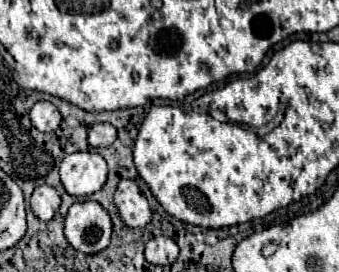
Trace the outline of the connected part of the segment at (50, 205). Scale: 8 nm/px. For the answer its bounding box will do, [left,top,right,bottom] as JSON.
[30,185,62,221]

